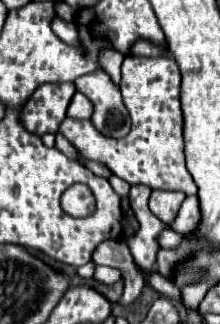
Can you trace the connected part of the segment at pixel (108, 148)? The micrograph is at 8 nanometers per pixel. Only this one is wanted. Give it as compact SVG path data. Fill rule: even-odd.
M166 56L124 58L120 92L132 118L132 130L126 138L104 138L96 134L96 128L90 120L72 122L72 118L66 118L60 124L60 132L84 158L102 162L112 170L112 174L128 184L144 182L156 190L180 190L186 196L196 194L196 184L192 182L184 162L184 118L180 110L180 70L176 62Z

